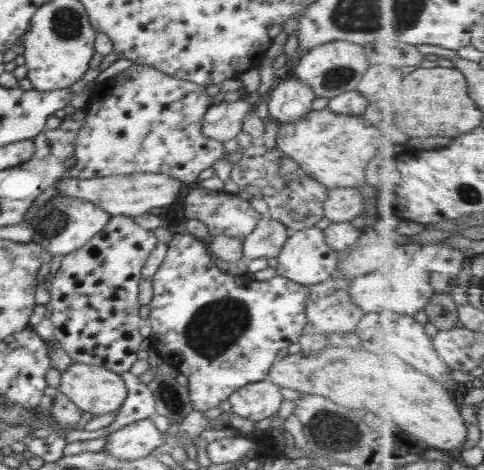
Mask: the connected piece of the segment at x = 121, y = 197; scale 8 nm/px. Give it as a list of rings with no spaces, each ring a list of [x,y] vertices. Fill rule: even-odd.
[[[160,172],[128,175],[112,175],[104,178],[80,179],[68,178],[60,181],[56,187],[57,195],[66,194],[75,198],[82,198],[100,206],[109,212],[111,216],[129,215],[138,216],[149,212],[152,207],[164,207],[176,201],[184,182]]]

